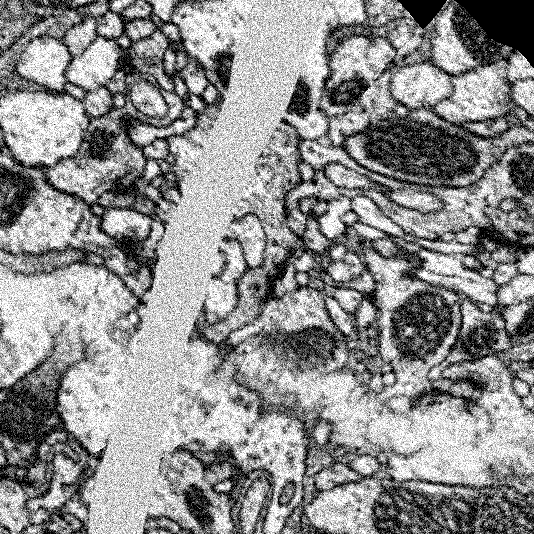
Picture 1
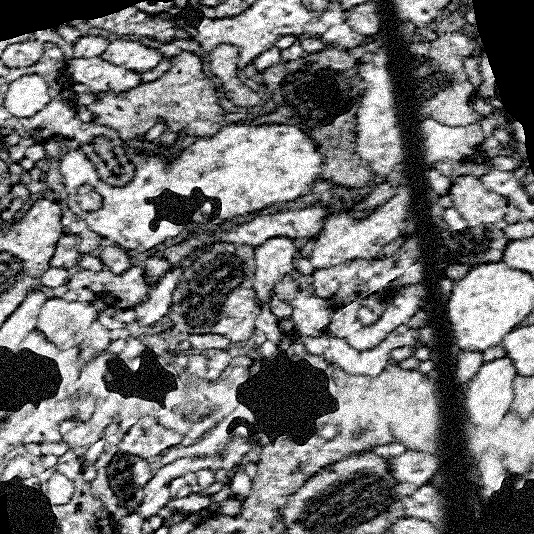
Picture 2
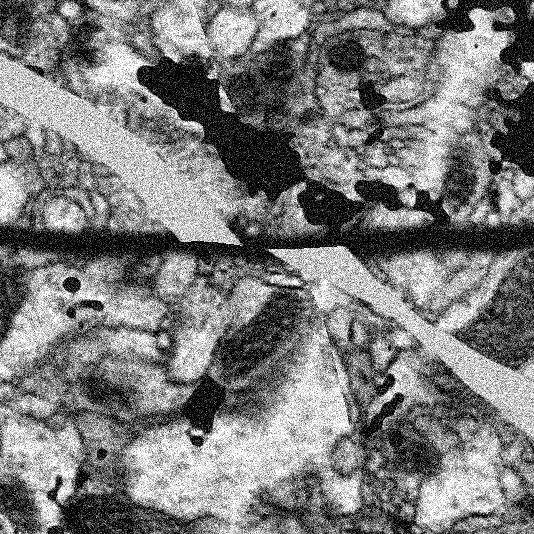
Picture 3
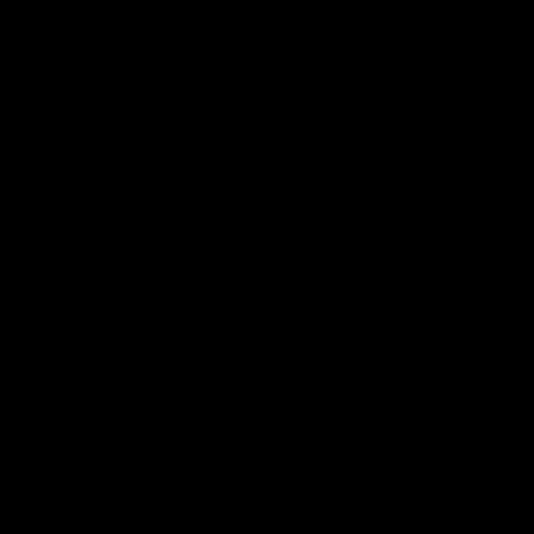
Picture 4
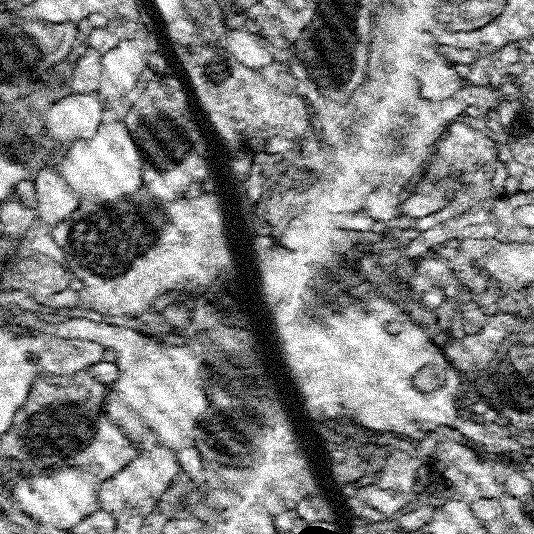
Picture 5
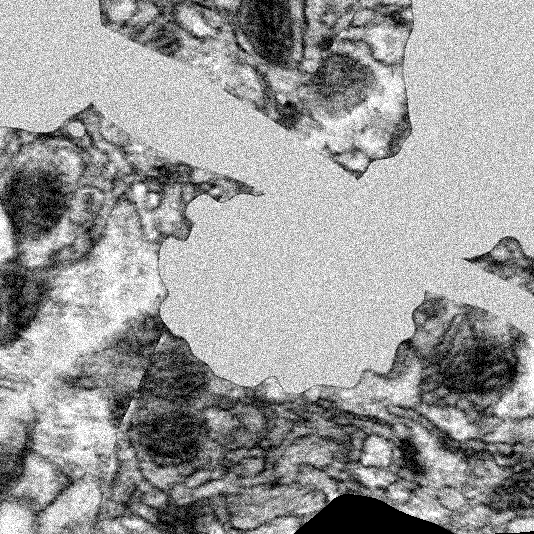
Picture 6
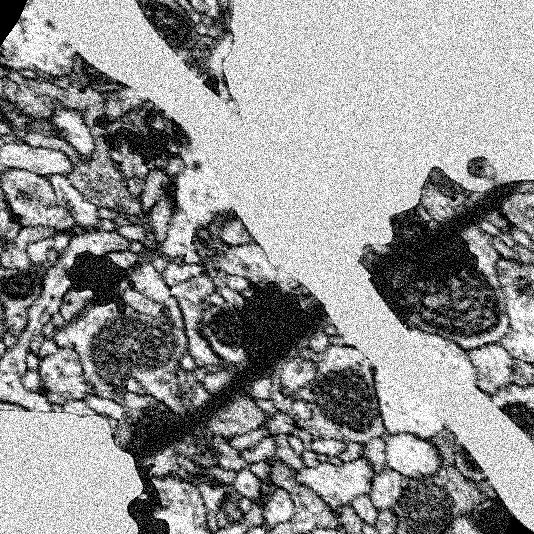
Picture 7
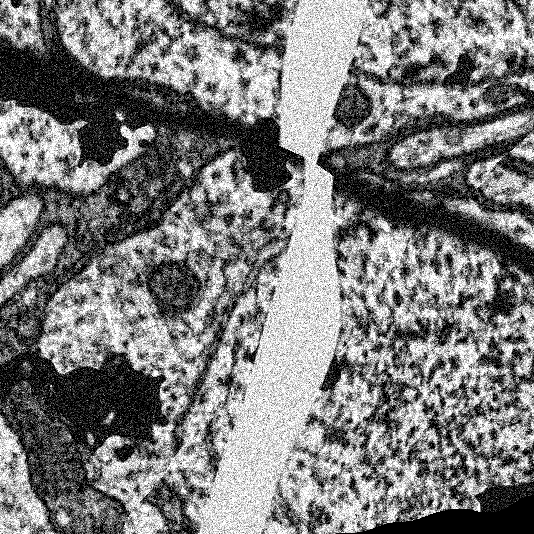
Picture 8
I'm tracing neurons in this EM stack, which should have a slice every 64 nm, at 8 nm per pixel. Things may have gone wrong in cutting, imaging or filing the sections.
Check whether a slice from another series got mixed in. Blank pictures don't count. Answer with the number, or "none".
8

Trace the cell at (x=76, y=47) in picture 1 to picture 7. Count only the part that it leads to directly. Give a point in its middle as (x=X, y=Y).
(x=384, y=491)

